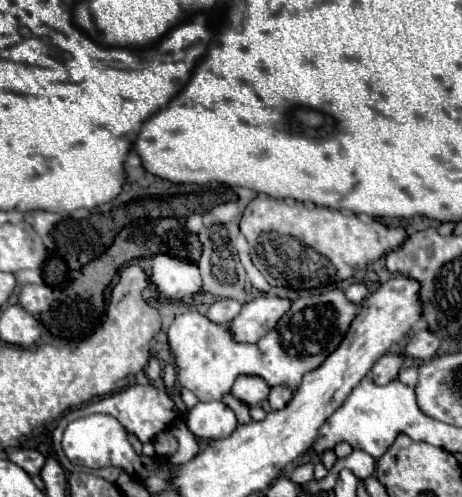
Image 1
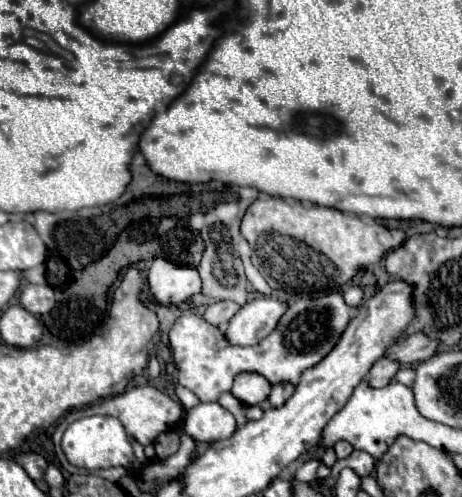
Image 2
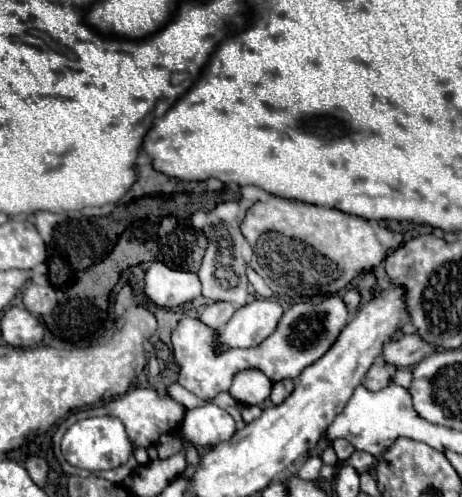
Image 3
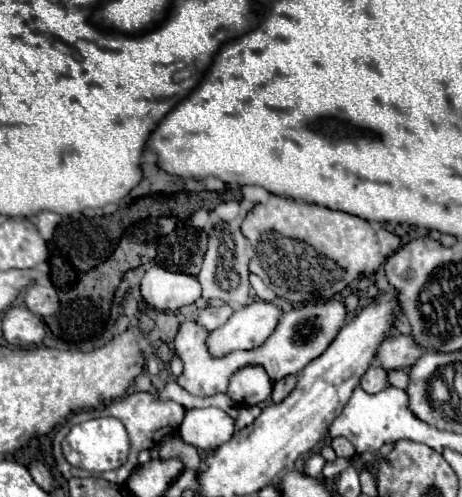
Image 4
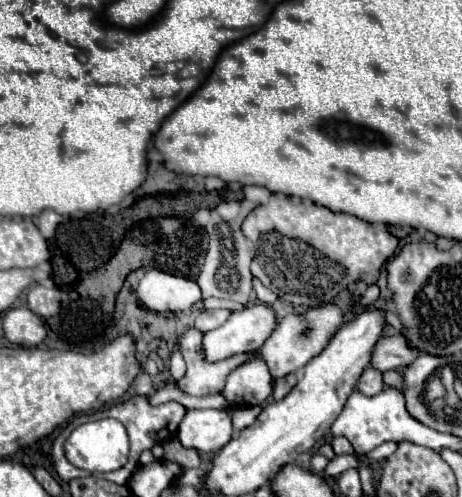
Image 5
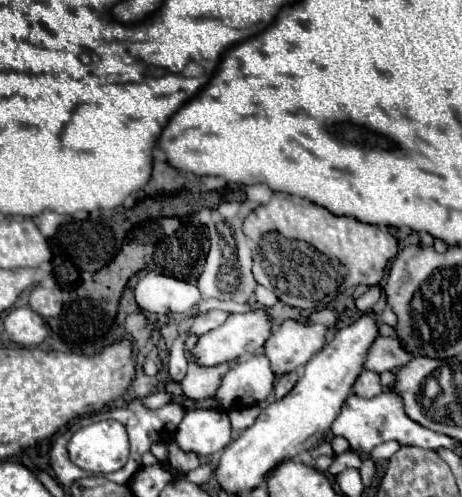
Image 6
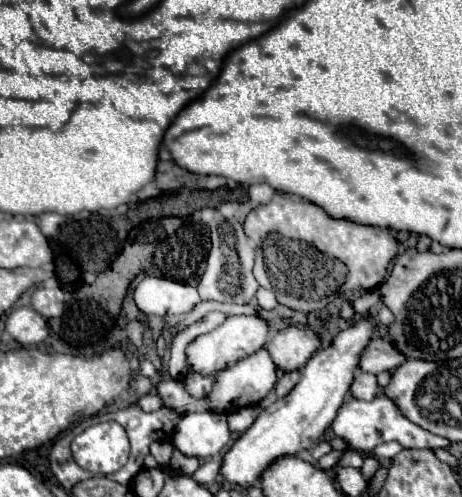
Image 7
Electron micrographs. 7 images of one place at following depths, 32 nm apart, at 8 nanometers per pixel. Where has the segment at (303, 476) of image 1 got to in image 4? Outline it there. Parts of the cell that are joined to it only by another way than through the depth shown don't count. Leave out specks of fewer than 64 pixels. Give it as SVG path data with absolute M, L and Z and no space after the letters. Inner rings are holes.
M314 454L314 456L310 456L310 460L304 466L304 474L316 478L316 476L320 476L320 470L324 468L324 464L326 464L326 460L320 454Z

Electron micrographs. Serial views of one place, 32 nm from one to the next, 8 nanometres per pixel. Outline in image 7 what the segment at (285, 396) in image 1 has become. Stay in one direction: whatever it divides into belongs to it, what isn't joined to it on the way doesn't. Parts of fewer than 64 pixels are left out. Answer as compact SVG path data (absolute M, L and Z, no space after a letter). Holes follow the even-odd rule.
M294 370L294 372L286 372L286 374L280 376L278 382L276 382L276 394L278 394L280 398L286 396L286 394L298 384L298 380L300 380L300 372L298 372L298 370Z

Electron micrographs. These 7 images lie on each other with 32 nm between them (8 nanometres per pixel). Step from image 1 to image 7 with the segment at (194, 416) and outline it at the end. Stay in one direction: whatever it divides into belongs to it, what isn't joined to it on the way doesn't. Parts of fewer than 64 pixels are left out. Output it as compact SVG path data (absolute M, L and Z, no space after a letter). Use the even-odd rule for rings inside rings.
M202 412L180 418L172 436L172 446L184 456L210 458L230 444L230 430L224 414Z

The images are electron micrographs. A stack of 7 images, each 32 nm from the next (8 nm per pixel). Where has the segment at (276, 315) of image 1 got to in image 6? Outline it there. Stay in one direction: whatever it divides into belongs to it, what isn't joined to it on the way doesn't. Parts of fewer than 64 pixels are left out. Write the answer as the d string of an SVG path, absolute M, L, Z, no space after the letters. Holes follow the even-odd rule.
M252 310L248 314L232 314L232 316L226 318L226 322L222 326L202 334L198 338L198 342L192 346L190 354L192 354L196 364L212 368L216 364L232 362L232 360L242 358L246 354L258 352L264 346L264 342L268 340L270 330L272 330L272 322L270 322L270 316L264 310Z

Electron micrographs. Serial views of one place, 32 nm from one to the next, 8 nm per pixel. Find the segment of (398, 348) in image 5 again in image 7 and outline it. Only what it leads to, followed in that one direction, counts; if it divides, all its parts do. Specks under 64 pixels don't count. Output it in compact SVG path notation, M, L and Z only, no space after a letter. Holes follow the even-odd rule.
M372 338L368 342L368 346L364 348L364 352L360 354L360 362L358 368L362 372L372 372L372 374L380 374L384 370L394 370L404 362L404 356L394 348L394 344L390 340L382 340L382 338Z

